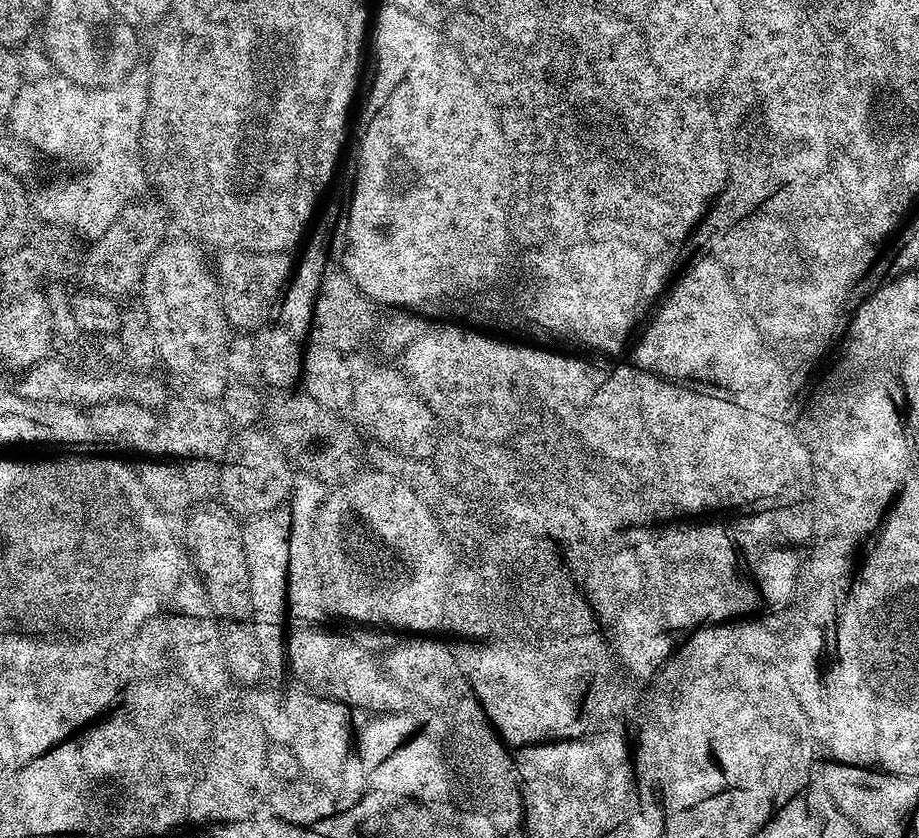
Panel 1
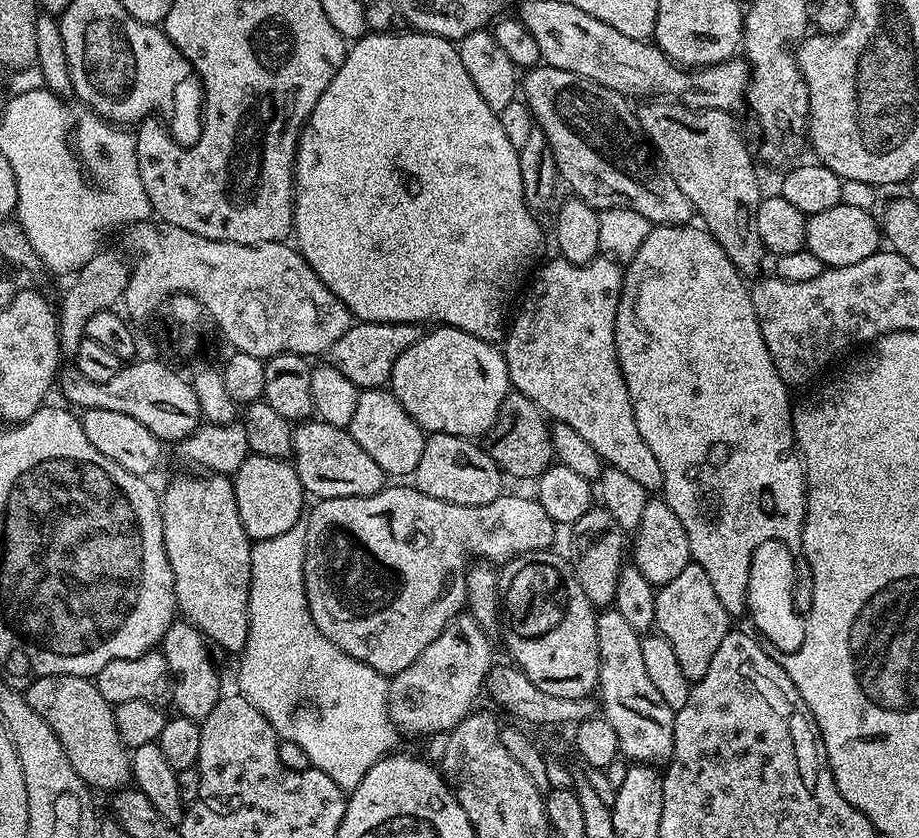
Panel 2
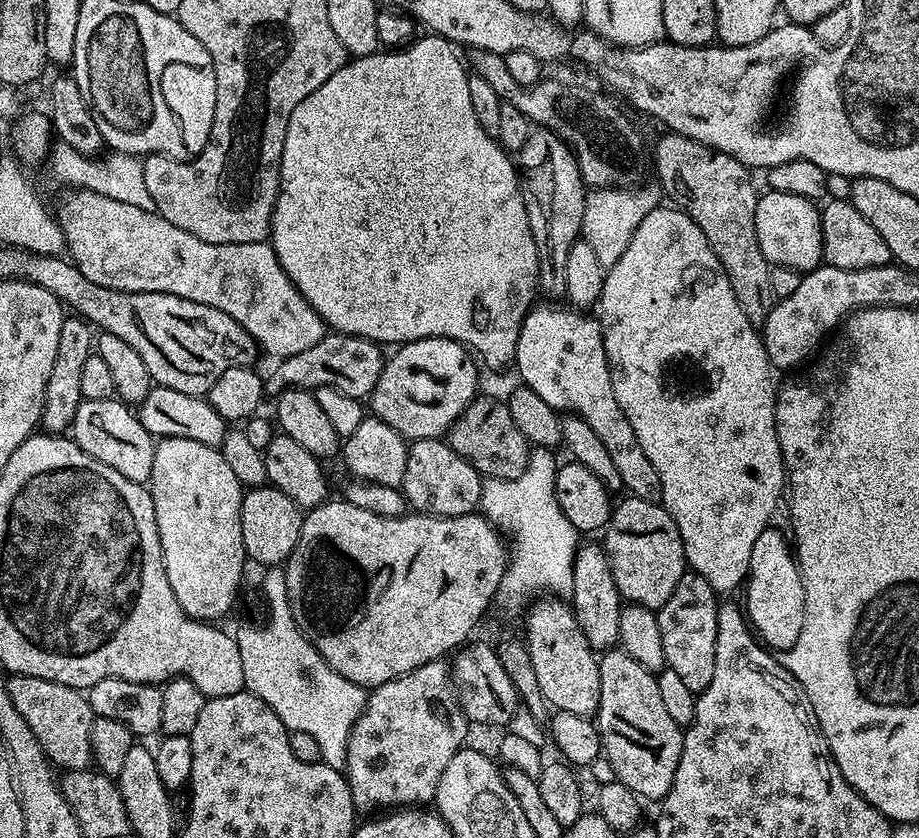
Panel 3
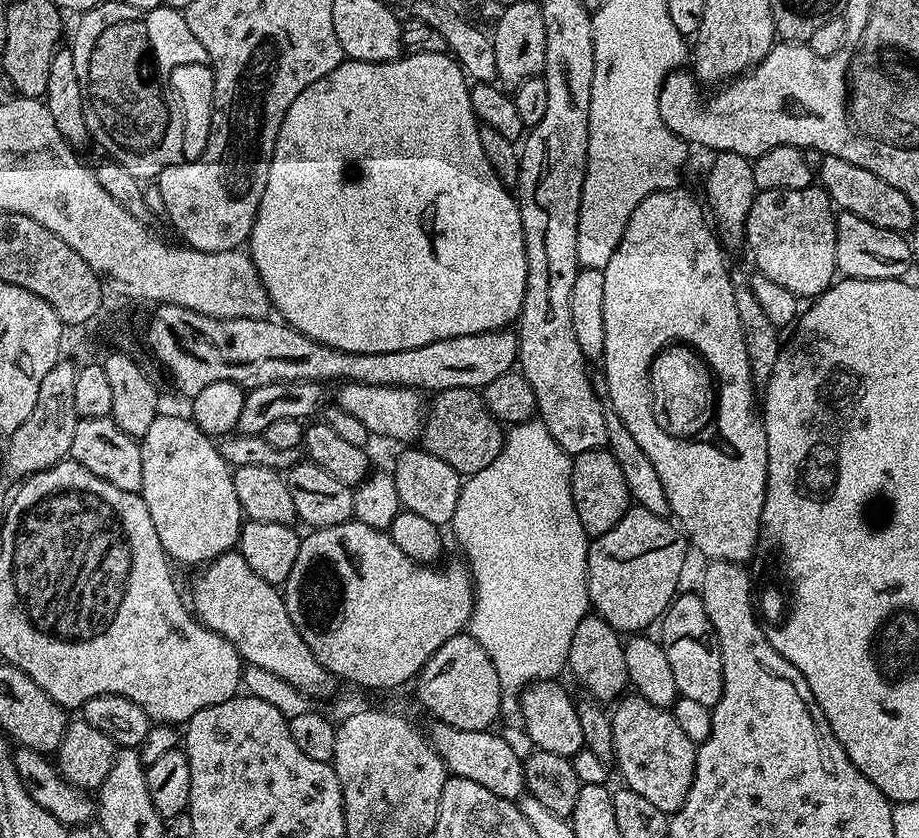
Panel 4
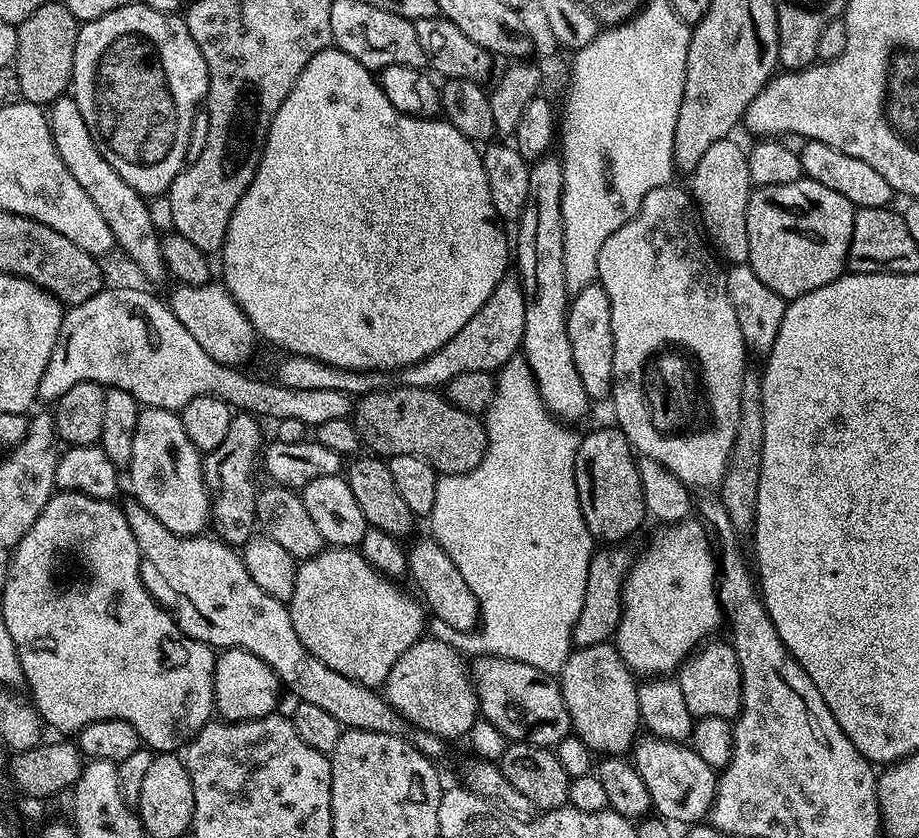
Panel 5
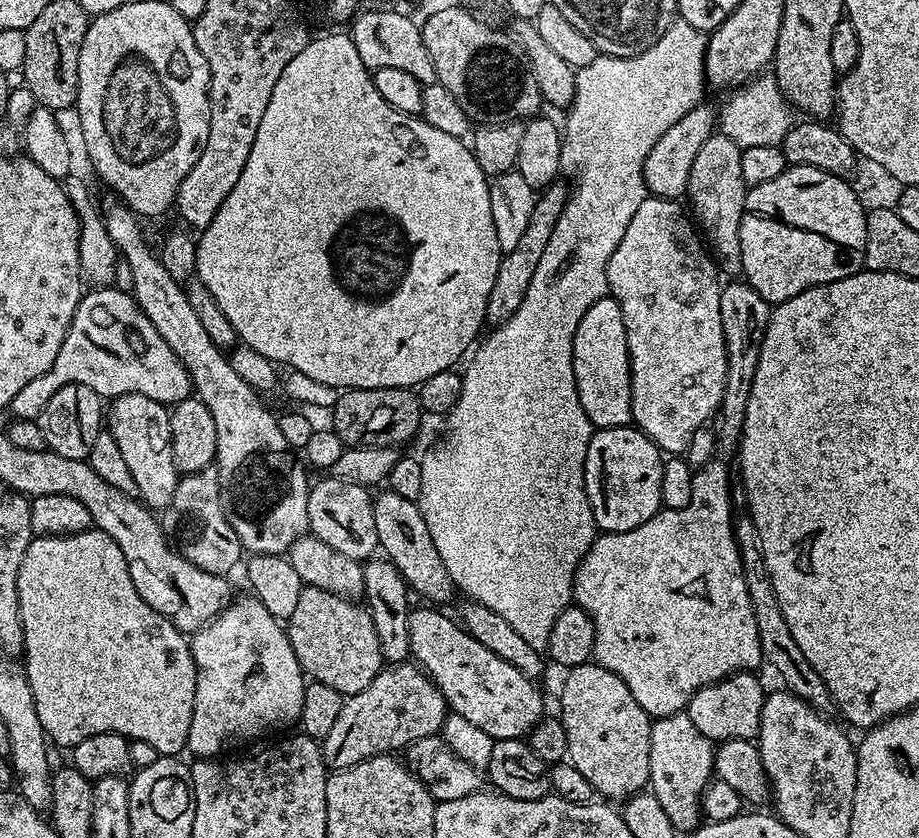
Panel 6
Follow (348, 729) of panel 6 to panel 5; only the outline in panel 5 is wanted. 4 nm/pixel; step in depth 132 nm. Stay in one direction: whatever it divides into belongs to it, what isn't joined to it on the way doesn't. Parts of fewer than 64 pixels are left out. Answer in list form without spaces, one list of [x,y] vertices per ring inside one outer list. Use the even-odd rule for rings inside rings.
[[[422,638],[410,650],[398,658],[394,664],[394,670],[390,670],[387,682],[382,685],[382,694],[402,714],[409,720],[413,728],[421,728],[430,734],[440,736],[446,742],[452,742],[459,736],[467,737],[472,731],[474,722],[478,718],[478,701],[476,699],[476,686],[472,683],[469,665],[464,664],[464,660],[447,644],[444,640],[428,640]]]

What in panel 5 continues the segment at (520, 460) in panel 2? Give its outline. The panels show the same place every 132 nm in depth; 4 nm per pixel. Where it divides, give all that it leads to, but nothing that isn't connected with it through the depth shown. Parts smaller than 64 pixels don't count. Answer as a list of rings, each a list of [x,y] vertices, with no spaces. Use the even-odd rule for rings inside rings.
[[[385,387],[355,401],[354,423],[360,435],[361,445],[381,458],[414,454],[414,458],[425,460],[440,476],[457,476],[473,472],[488,452],[488,430],[483,419],[477,413],[454,406],[435,388],[395,387]]]

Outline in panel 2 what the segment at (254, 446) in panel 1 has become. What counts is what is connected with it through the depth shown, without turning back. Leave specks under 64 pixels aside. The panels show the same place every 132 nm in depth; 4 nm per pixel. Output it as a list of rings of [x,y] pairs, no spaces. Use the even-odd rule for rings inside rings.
[[[249,454],[231,477],[231,482],[238,502],[238,518],[242,518],[249,540],[278,538],[278,534],[286,534],[286,530],[301,523],[306,512],[306,493],[295,467],[288,460]]]

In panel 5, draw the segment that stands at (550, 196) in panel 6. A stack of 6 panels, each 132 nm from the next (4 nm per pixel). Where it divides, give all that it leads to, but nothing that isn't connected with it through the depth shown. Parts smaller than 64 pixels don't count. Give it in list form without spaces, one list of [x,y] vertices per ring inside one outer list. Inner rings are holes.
[[[512,274],[504,276],[502,282],[498,282],[494,294],[490,294],[490,298],[482,304],[478,314],[474,314],[474,318],[470,318],[470,322],[466,322],[466,326],[462,326],[462,330],[458,330],[450,342],[446,342],[446,346],[416,364],[399,369],[399,383],[406,388],[440,390],[458,374],[499,373],[504,364],[517,359],[521,351],[526,330],[526,306],[527,298],[521,281]]]

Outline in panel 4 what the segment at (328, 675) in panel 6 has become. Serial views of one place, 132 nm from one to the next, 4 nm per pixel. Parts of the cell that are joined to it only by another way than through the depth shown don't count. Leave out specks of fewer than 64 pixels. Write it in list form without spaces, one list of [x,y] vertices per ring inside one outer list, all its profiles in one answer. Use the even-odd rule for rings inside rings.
[[[355,518],[342,522],[338,526],[313,528],[300,541],[298,558],[294,558],[294,570],[290,570],[290,578],[282,586],[282,595],[286,614],[290,614],[290,622],[294,622],[294,630],[302,634],[302,642],[310,646],[314,658],[322,662],[322,666],[336,677],[337,681],[349,680],[360,688],[396,688],[399,684],[415,681],[426,666],[426,662],[442,646],[442,642],[450,642],[450,638],[461,635],[467,629],[468,619],[472,616],[472,607],[476,601],[476,590],[472,582],[472,573],[463,563],[444,564],[432,567],[414,562],[398,546],[394,546],[392,537],[387,531],[366,526],[361,520]]]

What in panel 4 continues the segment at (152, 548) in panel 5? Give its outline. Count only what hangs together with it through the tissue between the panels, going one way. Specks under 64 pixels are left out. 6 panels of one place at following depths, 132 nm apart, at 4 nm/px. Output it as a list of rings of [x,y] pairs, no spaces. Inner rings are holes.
[[[240,551],[224,552],[197,572],[200,573],[192,580],[191,611],[211,632],[229,640],[238,650],[241,661],[278,674],[278,678],[290,682],[303,696],[315,698],[335,694],[336,677],[314,658],[310,646],[302,642],[302,634],[294,630],[294,622],[290,622],[290,614],[286,614],[281,589],[258,578]],[[435,718],[427,722],[426,735],[451,775],[478,782],[478,786],[490,790],[490,794],[498,794],[503,800],[516,802],[525,795],[524,762],[521,753],[512,749],[506,737],[499,736],[496,730],[458,730],[458,726],[450,726]]]

